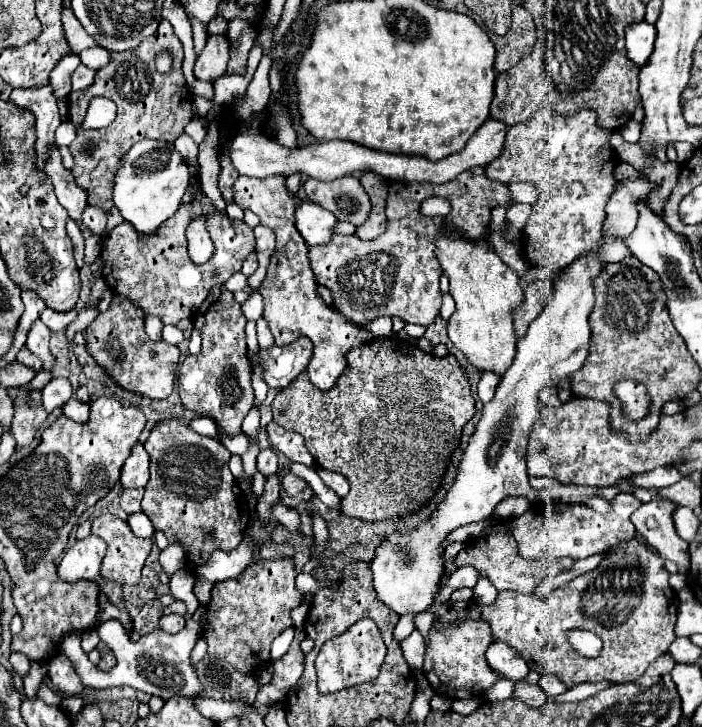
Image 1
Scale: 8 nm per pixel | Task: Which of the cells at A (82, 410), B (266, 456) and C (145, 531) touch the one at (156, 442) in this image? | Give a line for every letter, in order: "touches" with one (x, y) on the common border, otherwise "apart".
A: apart
B: apart
C: touches (149, 521)

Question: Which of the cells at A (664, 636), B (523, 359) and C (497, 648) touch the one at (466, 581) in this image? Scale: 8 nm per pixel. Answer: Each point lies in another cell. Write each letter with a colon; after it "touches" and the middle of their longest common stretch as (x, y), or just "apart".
A: touches (441, 603)
B: touches (439, 588)
C: apart

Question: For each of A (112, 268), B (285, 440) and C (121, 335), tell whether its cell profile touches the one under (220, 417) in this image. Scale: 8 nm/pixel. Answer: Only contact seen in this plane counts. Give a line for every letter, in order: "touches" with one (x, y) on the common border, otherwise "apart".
A: touches (206, 297)
B: apart
C: touches (177, 370)

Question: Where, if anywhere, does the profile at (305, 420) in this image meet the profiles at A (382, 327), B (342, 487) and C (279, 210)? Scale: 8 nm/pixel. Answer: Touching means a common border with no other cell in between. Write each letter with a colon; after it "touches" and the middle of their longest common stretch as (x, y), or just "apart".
A: touches (384, 336)
B: touches (338, 473)
C: touches (341, 373)

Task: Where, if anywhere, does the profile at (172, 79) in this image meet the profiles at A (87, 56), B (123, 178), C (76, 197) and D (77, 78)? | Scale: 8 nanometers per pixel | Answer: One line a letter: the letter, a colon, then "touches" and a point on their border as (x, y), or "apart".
A: touches (106, 64)
B: touches (124, 154)
C: touches (80, 186)
D: touches (88, 86)

